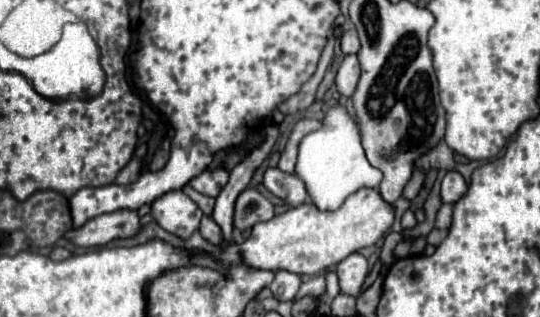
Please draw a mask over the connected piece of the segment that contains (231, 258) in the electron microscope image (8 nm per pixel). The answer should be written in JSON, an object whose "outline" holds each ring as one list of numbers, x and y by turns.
{"outline":[[363,187,335,211,319,211,313,203,303,203,295,209,275,215,271,221,255,223,249,239,243,243,229,243,221,249,219,261,225,267,243,263,253,269,285,269,299,275,315,275,331,265,341,263,347,255,375,245,381,237,385,237,393,221,395,207,387,203,377,189]]}

